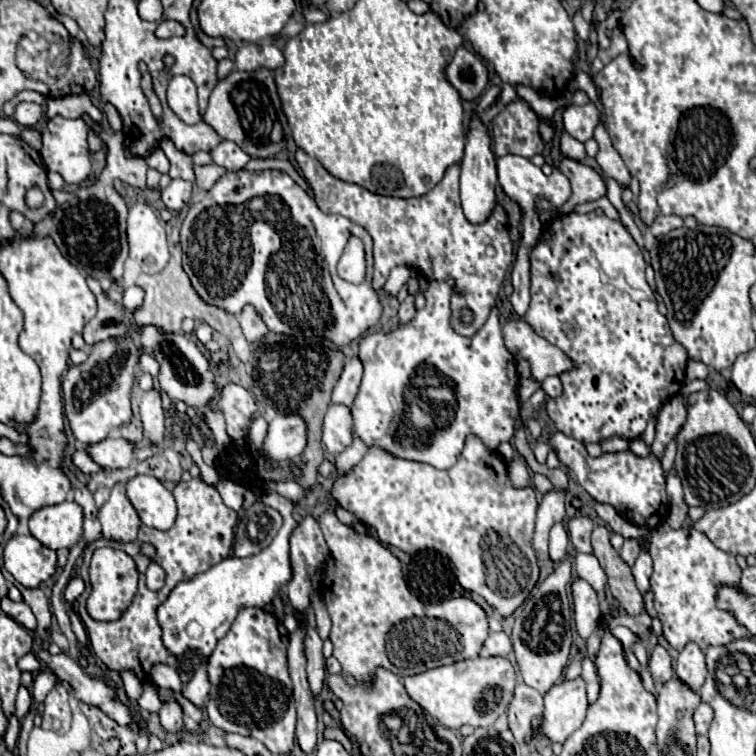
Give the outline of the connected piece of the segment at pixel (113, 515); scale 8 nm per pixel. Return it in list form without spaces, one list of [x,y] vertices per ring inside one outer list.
[[[116,484],[112,488],[110,500],[100,508],[98,520],[102,524],[102,536],[106,540],[116,540],[122,544],[136,540],[136,534],[142,522],[126,496],[124,484]]]

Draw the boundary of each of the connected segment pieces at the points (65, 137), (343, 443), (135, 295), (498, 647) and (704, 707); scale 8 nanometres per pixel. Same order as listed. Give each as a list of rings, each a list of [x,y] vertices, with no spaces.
[[[56,116],[56,118],[48,120],[48,124],[46,124],[46,130],[42,134],[44,146],[42,146],[40,154],[42,154],[46,168],[52,172],[58,172],[66,184],[80,184],[90,176],[92,164],[90,164],[90,150],[88,150],[86,134],[88,134],[88,126],[82,118],[66,120],[62,116]]]
[[[330,404],[326,418],[324,418],[324,432],[322,432],[322,444],[330,454],[340,454],[350,442],[352,436],[352,416],[350,408],[344,404]]]
[[[130,286],[130,288],[124,288],[122,304],[124,304],[124,308],[128,308],[128,310],[136,310],[136,308],[142,304],[142,298],[144,298],[142,288],[138,288],[138,286]]]
[[[490,632],[480,656],[508,656],[512,652],[512,642],[504,632]]]
[[[702,702],[696,708],[696,712],[694,712],[694,724],[696,724],[696,732],[700,736],[706,736],[708,734],[708,728],[712,724],[712,716],[714,716],[714,712],[712,712],[712,708],[706,702]]]

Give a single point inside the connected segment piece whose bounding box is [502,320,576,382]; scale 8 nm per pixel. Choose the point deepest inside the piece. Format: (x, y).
(545, 359)

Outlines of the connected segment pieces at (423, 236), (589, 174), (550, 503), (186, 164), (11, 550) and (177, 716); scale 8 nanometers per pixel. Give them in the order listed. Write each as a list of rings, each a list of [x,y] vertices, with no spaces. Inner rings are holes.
[[[304,150],[296,152],[296,162],[298,168],[302,172],[302,176],[308,180],[308,184],[314,188],[314,200],[318,204],[318,208],[326,214],[340,214],[346,216],[348,220],[352,220],[354,224],[364,226],[372,240],[374,240],[374,288],[382,290],[388,274],[394,266],[410,266],[416,268],[424,278],[428,280],[444,280],[444,278],[454,278],[456,280],[456,294],[452,296],[452,326],[458,334],[462,336],[472,336],[474,332],[478,332],[478,328],[484,324],[484,320],[488,318],[490,308],[496,302],[498,290],[504,282],[504,274],[510,266],[510,262],[515,259],[514,246],[509,236],[509,224],[505,210],[502,206],[498,206],[494,210],[494,214],[490,216],[490,220],[482,226],[474,226],[470,224],[460,208],[460,190],[458,190],[458,178],[460,178],[460,166],[454,164],[446,170],[442,182],[432,188],[428,194],[420,196],[420,198],[410,198],[410,200],[402,200],[402,198],[390,198],[390,196],[378,196],[368,192],[366,188],[358,186],[358,184],[350,184],[344,180],[334,178],[318,160],[310,158]],[[492,246],[496,250],[494,256],[486,254],[486,248]],[[464,310],[472,312],[472,322],[464,324],[462,322],[462,312]]]
[[[564,158],[558,168],[566,174],[566,178],[572,184],[572,196],[560,208],[562,214],[568,214],[576,204],[590,202],[590,200],[598,200],[598,198],[606,196],[606,192],[608,192],[606,182],[602,180],[602,176],[594,168],[582,164],[582,162],[570,160],[570,158]]]
[[[550,490],[544,494],[542,504],[538,506],[538,518],[536,518],[536,532],[532,546],[536,550],[538,560],[548,560],[548,534],[552,524],[558,524],[564,520],[564,492],[562,490]]]
[[[164,140],[160,144],[160,148],[164,150],[164,154],[170,160],[170,178],[182,178],[188,182],[194,182],[194,172],[192,172],[192,156],[180,152],[174,148],[174,144],[170,140]]]
[[[14,536],[4,548],[4,568],[26,588],[38,588],[56,574],[56,552],[42,546],[34,536]]]
[[[164,700],[160,708],[160,722],[168,732],[180,732],[184,728],[182,724],[182,708],[176,704],[176,700]]]

